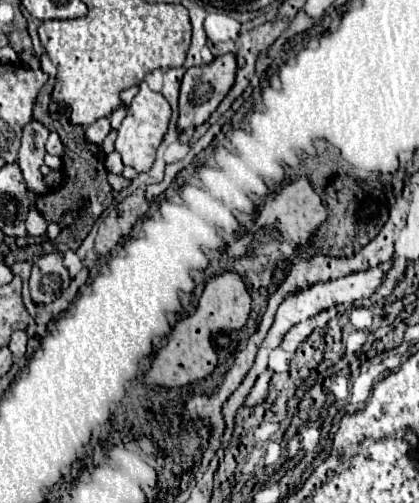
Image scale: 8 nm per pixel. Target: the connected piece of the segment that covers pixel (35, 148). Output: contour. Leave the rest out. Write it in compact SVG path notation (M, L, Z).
M32 121L24 129L22 145L20 145L20 153L18 153L18 165L24 175L26 189L34 197L40 197L48 191L44 177L40 173L40 167L44 165L44 155L46 155L46 151L44 151L46 139L48 139L48 129L42 123Z

